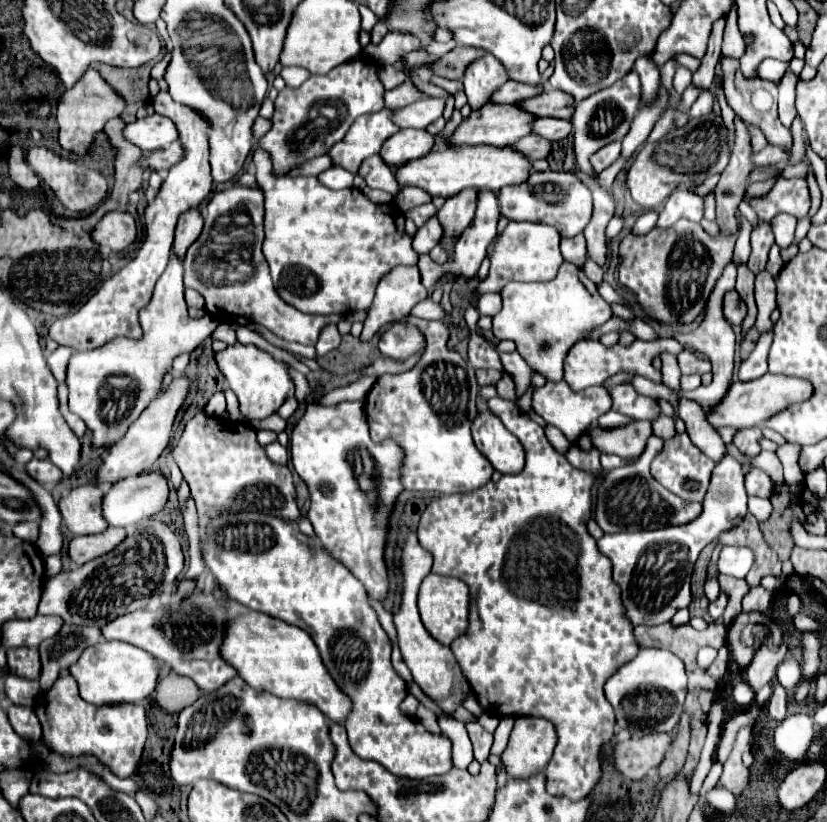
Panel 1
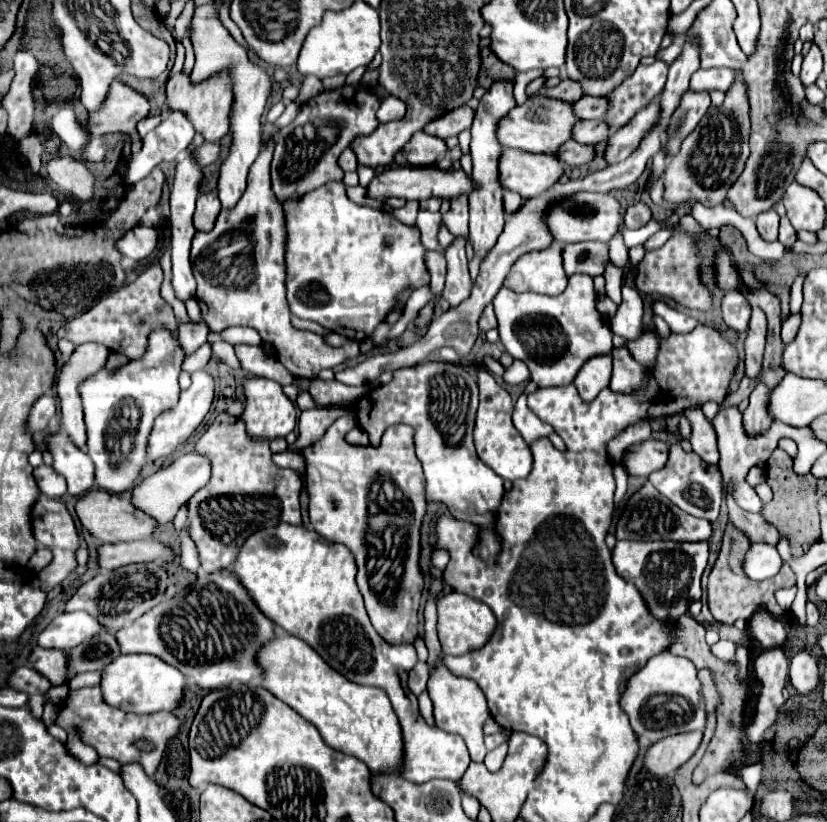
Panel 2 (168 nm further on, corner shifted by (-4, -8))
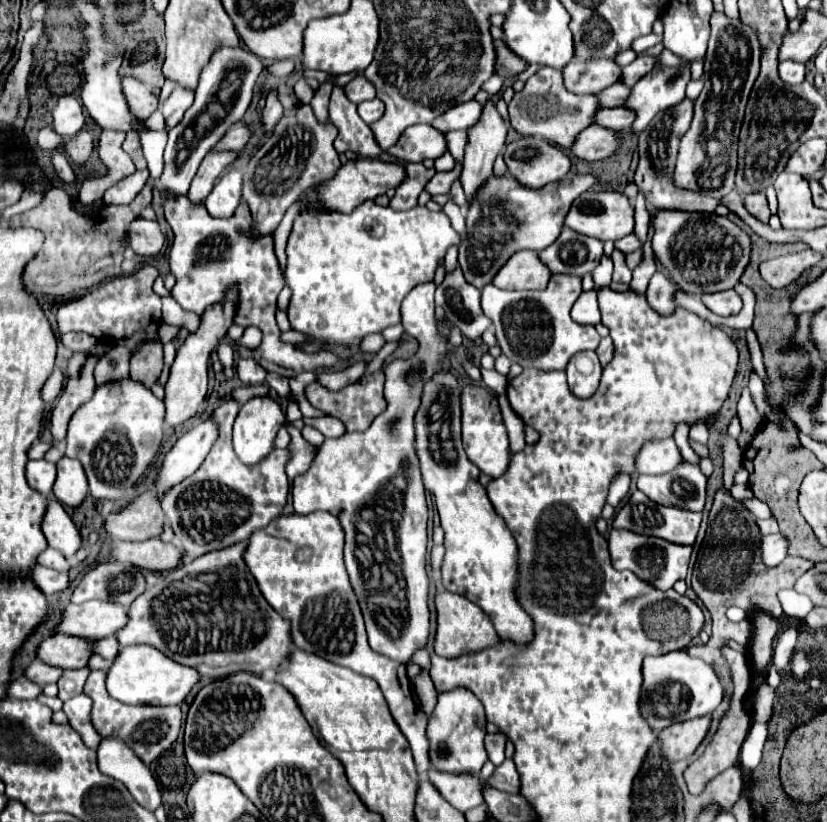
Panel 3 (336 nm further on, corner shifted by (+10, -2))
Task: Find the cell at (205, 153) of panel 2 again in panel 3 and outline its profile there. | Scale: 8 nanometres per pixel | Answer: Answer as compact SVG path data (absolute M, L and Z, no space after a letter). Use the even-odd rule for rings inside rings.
M238 121L238 123L234 123L234 125L228 129L228 133L226 133L224 139L214 147L214 151L230 151L230 149L242 151L242 149L248 145L250 135L252 135L252 133L250 133L248 125L246 125L244 121Z

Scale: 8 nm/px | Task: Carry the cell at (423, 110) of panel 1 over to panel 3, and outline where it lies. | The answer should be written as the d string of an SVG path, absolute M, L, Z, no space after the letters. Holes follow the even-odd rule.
M468 101L462 103L458 107L452 107L450 111L446 111L444 115L440 115L438 119L434 119L434 127L440 131L454 131L454 129L470 129L474 127L474 123L478 123L480 115L482 115L482 103L478 101Z

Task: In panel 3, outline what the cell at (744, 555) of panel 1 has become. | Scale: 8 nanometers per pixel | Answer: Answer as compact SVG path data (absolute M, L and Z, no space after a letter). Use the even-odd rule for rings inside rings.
M782 533L762 537L762 559L770 567L778 567L788 557L788 539Z

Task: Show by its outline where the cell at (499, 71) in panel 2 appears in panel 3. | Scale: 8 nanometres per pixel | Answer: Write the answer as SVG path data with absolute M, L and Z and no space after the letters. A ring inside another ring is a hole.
M494 39L494 45L496 45L496 53L498 53L496 73L498 73L500 77L512 79L512 77L516 77L518 73L522 73L522 71L528 67L528 63L526 63L524 59L518 59L518 55L514 55L514 53L506 47L504 41L502 41L502 45L500 45L500 43Z

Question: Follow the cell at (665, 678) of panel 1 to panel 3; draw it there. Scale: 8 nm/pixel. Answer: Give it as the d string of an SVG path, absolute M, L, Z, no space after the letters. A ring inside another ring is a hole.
M672 651L658 657L644 659L644 685L640 709L650 727L658 733L678 721L710 715L722 701L722 685L712 665L698 657L690 657L686 651Z

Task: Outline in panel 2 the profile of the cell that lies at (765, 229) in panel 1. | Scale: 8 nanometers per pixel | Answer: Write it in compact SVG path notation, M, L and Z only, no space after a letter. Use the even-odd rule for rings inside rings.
M776 211L760 213L756 217L756 229L758 229L760 237L766 241L776 241L778 239L778 221L780 221L780 217L776 215Z

